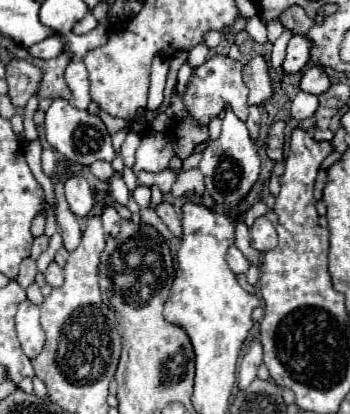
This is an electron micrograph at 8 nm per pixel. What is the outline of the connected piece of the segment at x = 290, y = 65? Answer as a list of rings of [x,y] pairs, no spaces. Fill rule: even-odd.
[[[302,35],[292,37],[292,41],[288,43],[288,51],[286,51],[286,59],[282,63],[286,73],[298,73],[306,67],[306,63],[310,61],[310,41]]]

